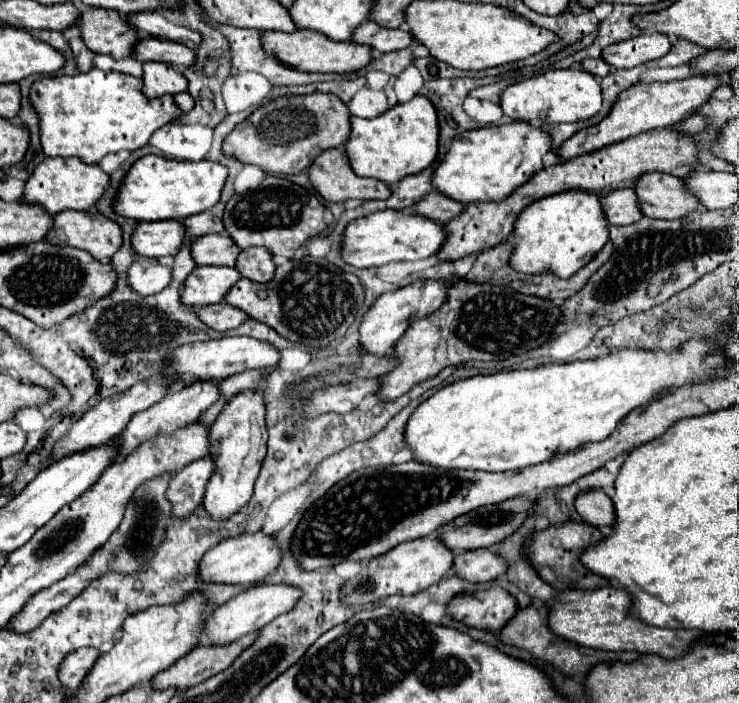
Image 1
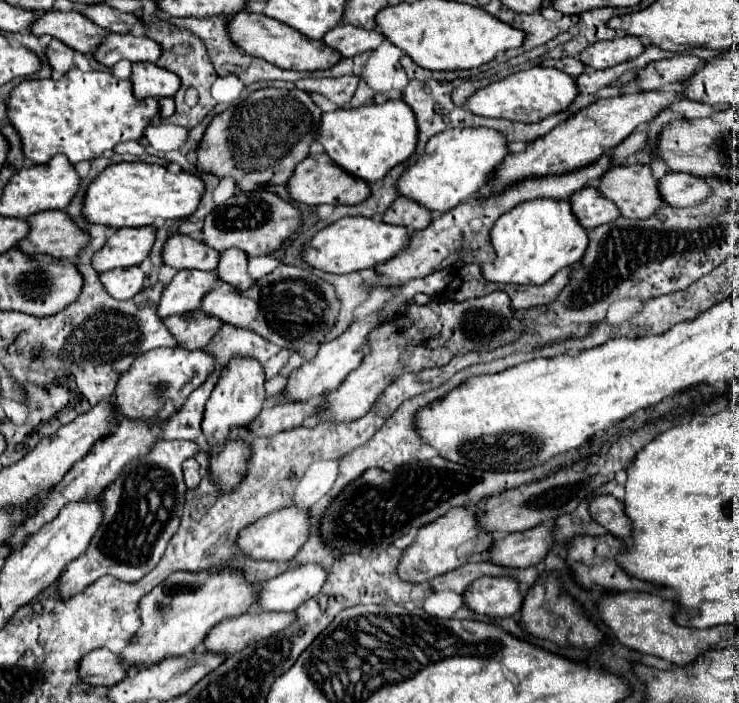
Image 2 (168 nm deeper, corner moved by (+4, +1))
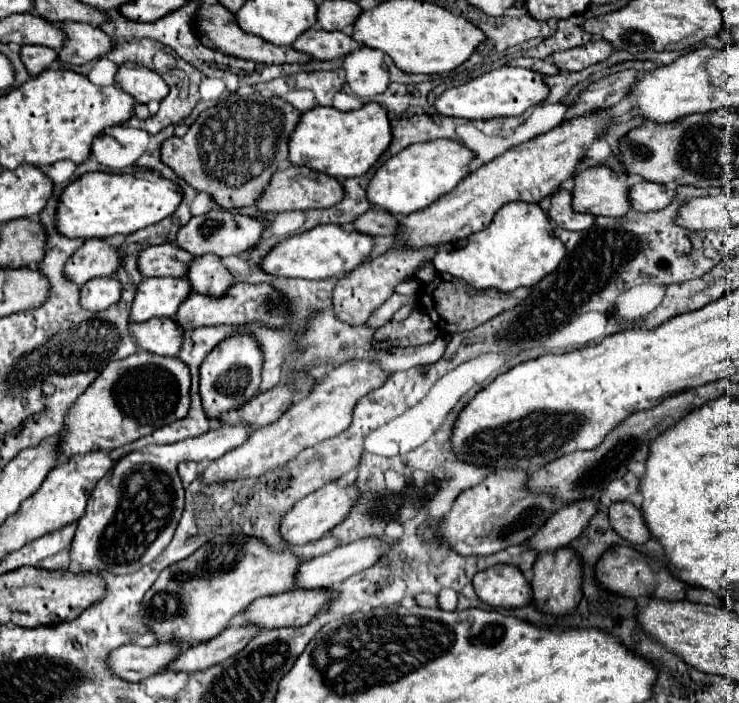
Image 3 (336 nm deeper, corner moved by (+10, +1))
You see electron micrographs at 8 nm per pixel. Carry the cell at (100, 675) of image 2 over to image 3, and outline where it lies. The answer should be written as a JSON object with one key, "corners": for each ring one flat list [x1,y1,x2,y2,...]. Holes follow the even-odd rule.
{"corners":[[159,640,153,646,125,644,111,652,109,666,111,670,129,682,141,682,149,676,155,676,169,666,169,660,175,660,181,644,177,640]]}

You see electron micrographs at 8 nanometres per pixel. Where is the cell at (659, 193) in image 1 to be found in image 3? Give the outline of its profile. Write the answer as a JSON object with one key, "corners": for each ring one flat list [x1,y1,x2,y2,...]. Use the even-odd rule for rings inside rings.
{"corners":[[591,166,573,176,573,210,593,216,611,216,619,218,631,210,627,196,627,174,613,172,607,166]]}

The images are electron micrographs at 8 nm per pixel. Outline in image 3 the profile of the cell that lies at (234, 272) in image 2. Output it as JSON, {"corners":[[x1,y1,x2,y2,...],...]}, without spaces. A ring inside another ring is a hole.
{"corners":[[211,254,191,260,187,270,187,280,191,284,191,290,211,296,223,296,233,284,233,276,221,264,221,258]]}

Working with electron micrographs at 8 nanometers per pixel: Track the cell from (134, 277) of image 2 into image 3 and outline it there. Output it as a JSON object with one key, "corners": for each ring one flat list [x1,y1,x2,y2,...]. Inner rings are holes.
{"corners":[[97,278,81,286,79,304,87,312,101,312,121,298,121,284,115,278]]}

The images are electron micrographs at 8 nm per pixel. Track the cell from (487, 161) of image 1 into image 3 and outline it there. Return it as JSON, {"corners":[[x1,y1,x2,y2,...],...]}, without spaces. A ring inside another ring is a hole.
{"corners":[[431,140,413,144,379,166,369,182,367,200,371,206,381,208,393,216,407,216,411,212,423,210,433,204,433,200,451,192,467,176,473,158,475,154,455,140]]}

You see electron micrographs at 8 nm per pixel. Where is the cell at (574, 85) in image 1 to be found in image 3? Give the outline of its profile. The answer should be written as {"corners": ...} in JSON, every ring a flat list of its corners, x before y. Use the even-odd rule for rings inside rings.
{"corners":[[503,66,503,68,491,70,487,74,481,74,473,80,469,80,467,84,445,90,435,100,435,108,443,116,457,116,457,118,467,118,467,120,487,120,487,118,497,118,497,116,519,116,527,108,543,102,547,98,547,94,549,94,549,88,545,86,541,74,527,70,527,68]]}

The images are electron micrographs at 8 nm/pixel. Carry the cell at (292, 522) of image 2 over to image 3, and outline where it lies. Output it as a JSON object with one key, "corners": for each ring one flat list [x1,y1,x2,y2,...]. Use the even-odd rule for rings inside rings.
{"corners":[[329,482,323,488,319,488,317,492,305,496,303,500,299,500,281,520,281,534,285,540,289,540,291,544,305,544,311,540,319,540,321,536,325,536,327,532,331,532,337,524,341,524,351,508,357,504,361,496,361,490,355,484,337,484,337,482]]}

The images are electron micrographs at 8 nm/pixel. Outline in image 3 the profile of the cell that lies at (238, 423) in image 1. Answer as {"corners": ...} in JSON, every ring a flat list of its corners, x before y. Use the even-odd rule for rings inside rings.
{"corners":[[241,334,241,336,227,336,205,356,199,368,199,382,201,382,201,400,203,408,209,418,217,420,219,414,229,412,231,408,239,408,249,398,259,392,261,384,261,368,263,368,263,352,259,348,255,336]]}

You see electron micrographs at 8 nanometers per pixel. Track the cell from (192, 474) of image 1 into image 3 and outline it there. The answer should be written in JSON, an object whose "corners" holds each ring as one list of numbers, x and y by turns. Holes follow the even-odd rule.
{"corners":[[181,462,177,468,183,484,191,484,199,476,199,464,197,462]]}

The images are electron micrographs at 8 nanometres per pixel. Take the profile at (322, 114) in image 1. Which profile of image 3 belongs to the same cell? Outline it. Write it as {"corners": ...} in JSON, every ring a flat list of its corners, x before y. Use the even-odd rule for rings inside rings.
{"corners":[[231,94,229,98,221,100,217,106,203,110,199,118,189,126,189,132,183,138,179,136,167,138,161,146,161,160,181,180,189,182,191,188,195,188,197,192,207,192,217,202,219,208,231,210,231,208,251,206,261,196,263,188,267,186,269,178,277,170,279,162,287,160,289,154,287,142,299,122,299,116,301,112,297,108,293,108,291,104,287,104,277,96,267,98,261,94,253,94,253,96]]}

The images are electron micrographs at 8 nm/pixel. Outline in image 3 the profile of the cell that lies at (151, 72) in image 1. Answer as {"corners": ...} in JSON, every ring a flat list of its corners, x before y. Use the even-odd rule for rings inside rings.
{"corners":[[125,62,119,66,115,74,115,84,123,92,131,94,139,104,147,104,151,100,159,102,169,94,165,80,157,72,135,62]]}

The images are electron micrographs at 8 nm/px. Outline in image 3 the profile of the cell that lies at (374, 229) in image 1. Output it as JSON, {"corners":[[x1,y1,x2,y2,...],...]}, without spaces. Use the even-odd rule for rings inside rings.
{"corners":[[321,224,313,230,301,232,297,236,291,236,279,244,275,244,259,262,259,268,273,276,285,276,285,278,309,278,309,280,321,280,321,278,333,278,343,276,357,268,365,258,369,256,369,250,373,248,373,238,361,232,345,232,341,226,335,224]]}

